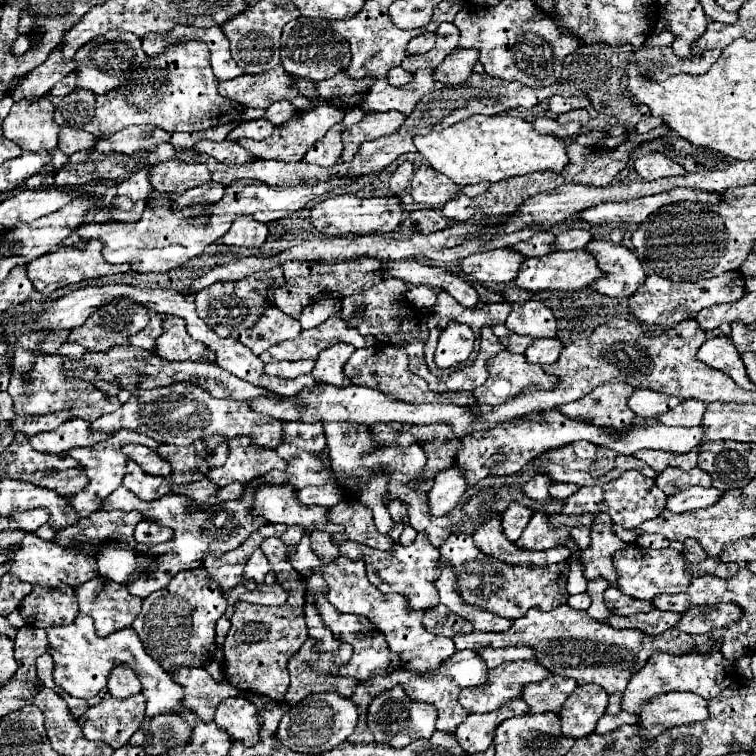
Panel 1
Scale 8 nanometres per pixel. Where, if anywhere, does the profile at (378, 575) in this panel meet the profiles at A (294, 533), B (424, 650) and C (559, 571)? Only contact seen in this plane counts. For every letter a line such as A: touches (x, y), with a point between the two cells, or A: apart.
A: apart
B: touches (377, 587)
C: touches (441, 556)

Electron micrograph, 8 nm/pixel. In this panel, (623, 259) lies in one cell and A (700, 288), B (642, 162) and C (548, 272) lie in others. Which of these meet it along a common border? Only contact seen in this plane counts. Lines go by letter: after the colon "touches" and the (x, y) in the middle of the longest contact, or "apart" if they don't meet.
A: touches (638, 287)
B: apart
C: touches (599, 265)

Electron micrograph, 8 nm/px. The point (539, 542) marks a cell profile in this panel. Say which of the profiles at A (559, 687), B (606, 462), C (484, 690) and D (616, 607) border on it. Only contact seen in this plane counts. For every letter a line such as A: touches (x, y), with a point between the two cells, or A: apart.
A: apart
B: apart
C: apart
D: apart

